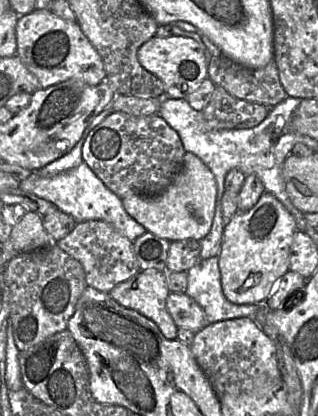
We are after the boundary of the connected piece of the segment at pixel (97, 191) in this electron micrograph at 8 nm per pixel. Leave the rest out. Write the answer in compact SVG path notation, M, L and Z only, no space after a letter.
M84 161L77 167L51 177L42 177L38 172L32 172L20 181L18 188L50 201L59 210L72 216L77 223L89 220L105 221L132 242L147 232L143 225L126 212L122 199L108 189Z

